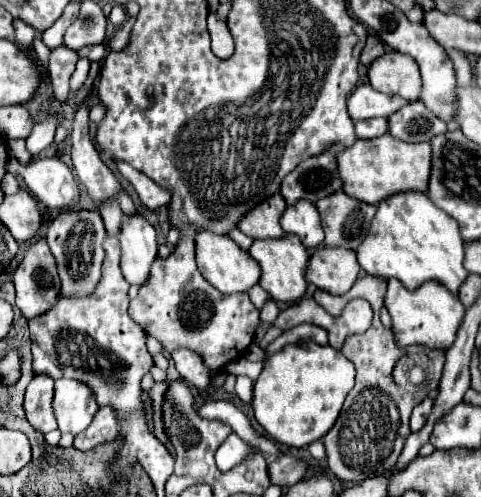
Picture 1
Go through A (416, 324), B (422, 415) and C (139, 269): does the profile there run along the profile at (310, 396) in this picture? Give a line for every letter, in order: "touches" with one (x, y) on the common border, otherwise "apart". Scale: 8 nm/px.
A: apart
B: apart
C: apart

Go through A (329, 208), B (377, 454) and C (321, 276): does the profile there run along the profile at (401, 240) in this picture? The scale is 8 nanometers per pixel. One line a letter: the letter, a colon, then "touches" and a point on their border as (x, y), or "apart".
A: touches (369, 228)
B: touches (376, 276)
C: touches (358, 261)

